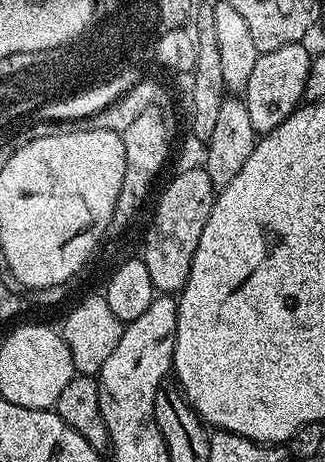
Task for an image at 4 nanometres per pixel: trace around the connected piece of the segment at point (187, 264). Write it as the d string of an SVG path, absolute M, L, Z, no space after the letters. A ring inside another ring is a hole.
M203 167L181 170L164 187L155 205L155 218L147 229L141 253L141 260L145 267L149 267L149 279L153 279L153 287L160 294L175 295L185 287L193 267L197 242L201 239L201 231L205 231L205 223L209 223L209 211L213 211L216 196L215 184Z

